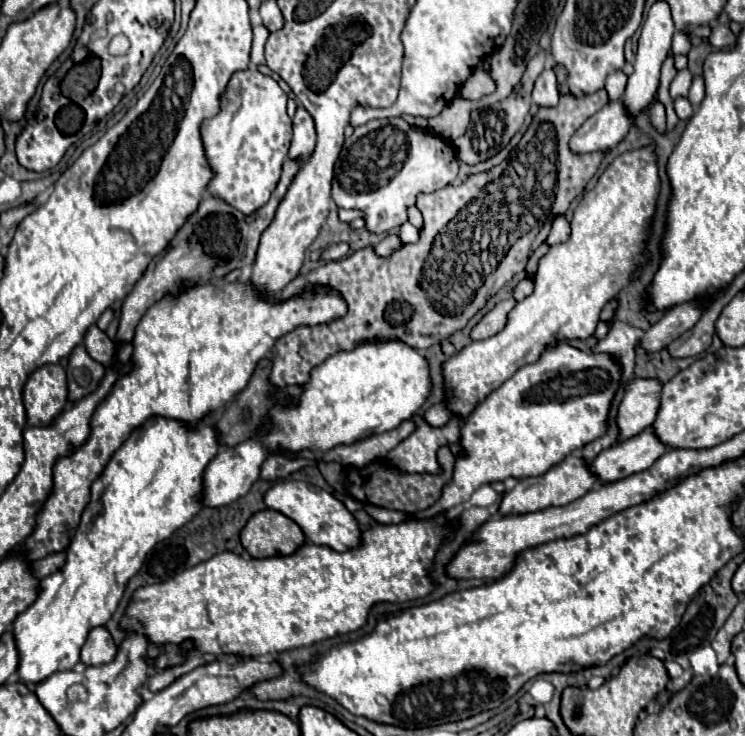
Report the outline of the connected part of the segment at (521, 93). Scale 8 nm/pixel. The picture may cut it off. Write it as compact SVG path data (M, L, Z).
M540 47L540 51L532 57L532 61L528 63L528 71L524 73L520 85L514 89L514 93L500 101L500 103L494 103L492 107L486 107L486 109L480 109L480 111L474 111L472 117L470 117L470 125L466 129L466 133L462 137L458 137L454 141L454 149L456 149L456 157L462 161L462 163L468 163L468 165L476 165L480 161L486 161L490 159L492 155L496 155L504 145L510 143L510 139L516 135L516 131L522 127L528 111L530 111L530 105L532 105L532 87L534 87L534 81L536 77L542 73L544 69L544 63L546 63L546 51Z

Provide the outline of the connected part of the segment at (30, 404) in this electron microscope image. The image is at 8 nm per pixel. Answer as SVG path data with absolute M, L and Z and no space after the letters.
M60 365L36 369L24 385L24 407L28 425L46 427L64 409L68 397L66 371Z

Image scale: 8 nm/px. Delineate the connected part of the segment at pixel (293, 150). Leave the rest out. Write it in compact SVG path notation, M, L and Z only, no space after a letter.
M298 105L292 121L294 121L294 137L292 137L292 145L290 145L290 159L304 165L312 157L312 151L316 147L314 121L302 105Z

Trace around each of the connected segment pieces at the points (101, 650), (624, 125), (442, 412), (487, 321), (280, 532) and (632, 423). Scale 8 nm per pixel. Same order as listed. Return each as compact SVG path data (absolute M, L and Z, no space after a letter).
M96 627L90 631L86 645L82 647L82 663L84 665L104 665L116 657L116 645L104 627Z
M612 101L592 115L570 139L570 149L578 155L616 147L630 131L632 119L626 117L622 101Z
M440 403L440 405L432 405L432 407L426 411L424 419L426 419L430 425L434 425L434 427L442 427L442 425L446 425L446 423L450 421L450 413L448 413L448 409Z
M506 299L506 301L500 301L496 303L496 307L492 311L488 311L470 331L470 339L472 341L478 341L478 339L488 339L492 335L496 335L498 331L504 329L506 325L506 317L508 317L508 311L516 305L514 299Z
M272 509L252 515L242 529L240 539L244 549L256 559L292 555L300 545L306 543L302 529L292 519Z
M632 379L624 387L624 399L616 413L618 443L636 437L654 423L662 385L654 379Z

